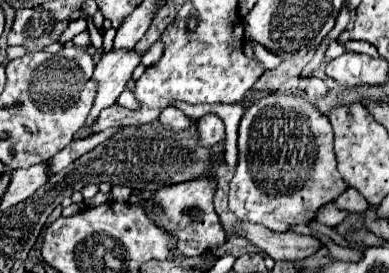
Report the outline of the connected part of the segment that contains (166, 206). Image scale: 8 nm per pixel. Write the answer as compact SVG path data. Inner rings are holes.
M202 178L202 180L190 180L186 184L174 184L174 186L166 186L156 190L156 194L152 198L148 198L148 206L158 206L164 212L162 216L152 216L148 214L148 218L162 230L166 230L168 234L172 234L176 238L176 254L182 256L200 256L210 248L220 246L226 240L226 232L220 224L218 214L212 208L212 194L216 190L216 180L212 178Z

